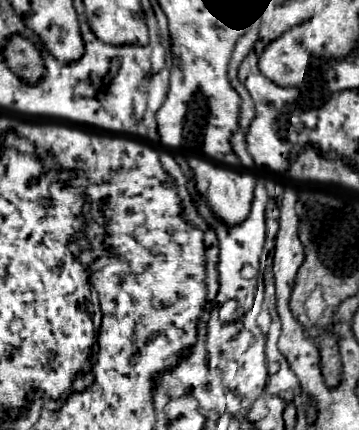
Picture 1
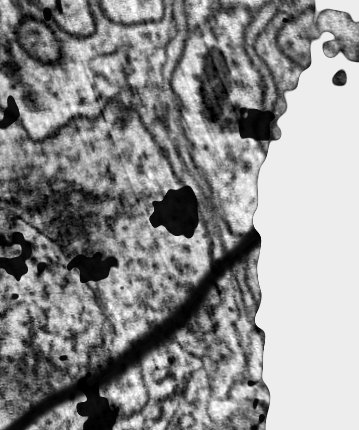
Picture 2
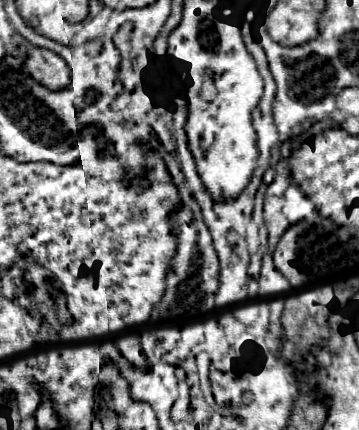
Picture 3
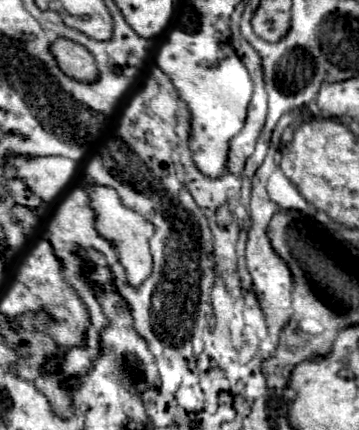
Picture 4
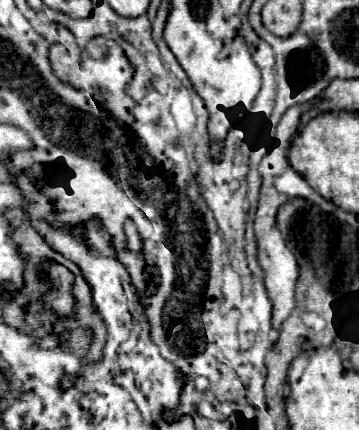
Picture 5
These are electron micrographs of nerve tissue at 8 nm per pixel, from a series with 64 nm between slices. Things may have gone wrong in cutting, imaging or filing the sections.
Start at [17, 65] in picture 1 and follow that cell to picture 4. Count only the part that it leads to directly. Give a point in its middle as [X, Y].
[77, 62]

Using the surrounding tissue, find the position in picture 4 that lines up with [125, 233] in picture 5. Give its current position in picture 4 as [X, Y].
[105, 211]

